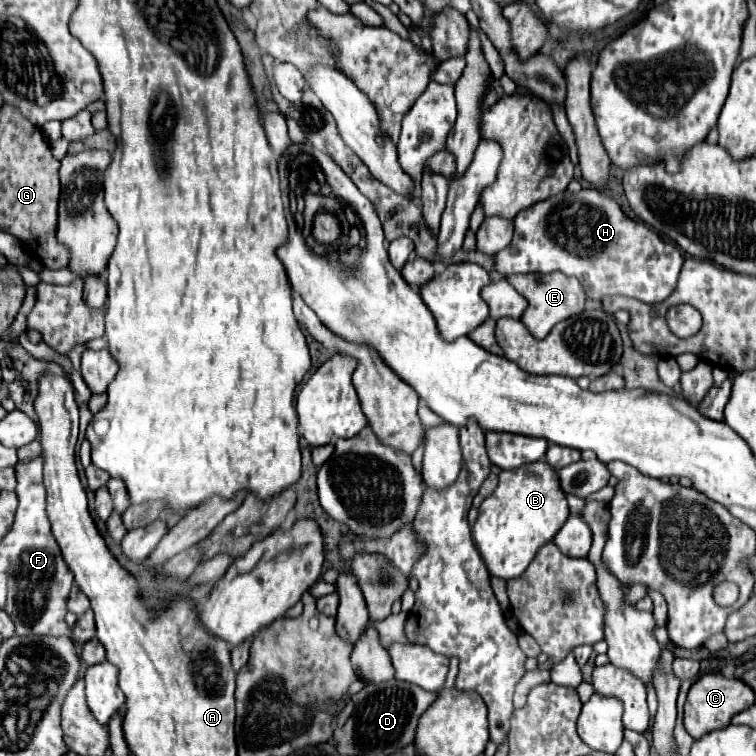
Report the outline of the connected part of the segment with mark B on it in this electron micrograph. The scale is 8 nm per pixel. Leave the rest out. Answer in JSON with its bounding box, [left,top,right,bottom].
[472,460,568,580]

